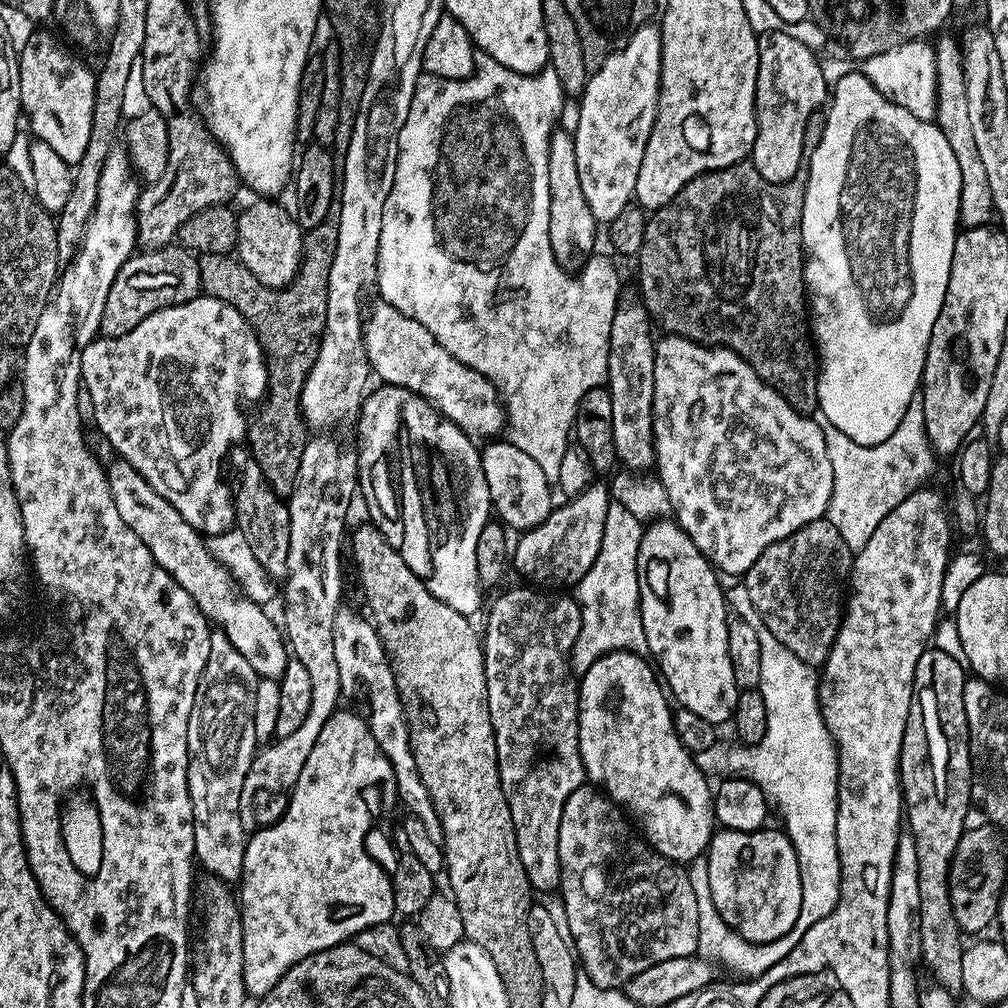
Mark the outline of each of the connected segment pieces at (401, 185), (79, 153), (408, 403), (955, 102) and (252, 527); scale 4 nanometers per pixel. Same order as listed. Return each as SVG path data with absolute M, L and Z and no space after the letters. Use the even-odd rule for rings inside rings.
M481 55L474 74L462 80L421 75L414 90L410 114L398 134L396 173L382 210L382 230L378 238L376 263L379 299L426 326L426 330L430 330L436 341L450 350L450 354L454 354L458 362L478 370L478 374L482 374L496 387L496 393L500 395L504 406L508 443L518 446L518 450L525 454L530 454L530 458L534 458L534 462L542 466L542 474L549 478L558 474L562 454L568 449L582 394L601 387L607 381L610 326L614 322L618 303L618 295L612 288L576 288L576 284L572 284L573 273L561 268L554 258L554 250L550 250L550 177L546 166L552 133L557 127L556 119L561 119L565 103L562 82L558 82L558 74L550 66L537 75L523 76L521 72L502 66L494 58Z
M32 32L29 41L18 52L19 96L32 134L49 143L64 162L75 166L84 156L90 141L96 76L72 52L74 50L62 42L48 32Z
M381 383L376 387L380 388L373 387L360 405L360 425L356 428L360 435L356 458L358 492L361 497L364 495L367 519L388 539L390 546L402 554L402 562L420 576L434 598L446 602L453 610L473 614L480 608L482 595L475 569L478 534L490 521L493 511L490 490L480 469L480 452L472 445L475 444L473 437L440 415L421 396L393 384Z
M939 35L934 42L936 51L936 114L935 123L938 124L950 150L957 159L958 170L961 171L961 191L959 195L959 227L980 228L991 223L994 216L994 206L987 173L976 149L973 128L969 121L968 100L966 98L965 78L962 68L961 45L954 37ZM991 218L991 220L990 220Z
M236 446L230 452L230 464L236 471L236 484L232 488L232 498L236 506L235 527L246 536L251 553L265 574L273 581L280 582L288 575L288 555L290 554L290 514L288 505L269 486L258 462L251 451L244 446Z

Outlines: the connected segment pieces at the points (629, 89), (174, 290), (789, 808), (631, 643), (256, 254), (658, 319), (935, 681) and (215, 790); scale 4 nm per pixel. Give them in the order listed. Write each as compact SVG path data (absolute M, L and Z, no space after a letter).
M649 22L641 26L633 36L627 40L597 72L591 73L588 85L584 87L584 95L579 97L580 121L574 125L574 139L576 141L576 157L578 158L578 179L582 181L582 194L586 194L586 203L590 205L590 214L594 214L597 222L611 222L626 210L628 204L633 203L636 194L636 183L638 182L638 166L642 166L642 154L646 150L646 142L650 138L650 130L654 126L656 117L656 104L660 100L660 59L662 58L662 42L660 41L660 30L655 23Z
M165 246L151 250L140 250L133 254L118 270L110 294L106 294L106 310L102 310L100 336L121 336L150 314L171 304L185 304L201 295L200 262L183 246Z
M734 582L731 587L728 586L725 589L725 605L733 611L735 617L739 620L749 623L751 627L753 627L755 634L758 639L758 648L761 653L761 673L759 675L760 678L760 687L759 691L763 694L763 700L766 702L766 732L763 734L762 742L758 742L756 744L749 745L741 745L741 744L733 744L734 746L730 747L729 750L726 750L724 743L717 742L714 746L710 747L708 750L699 753L698 763L700 765L700 769L702 769L705 775L714 776L716 773L720 773L718 775L725 776L728 778L740 778L748 779L750 781L755 782L757 786L762 790L763 794L769 800L771 807L776 810L779 816L784 820L784 825L782 825L783 831L786 833L788 840L794 846L794 850L798 854L798 870L800 871L800 877L802 878L802 910L798 914L798 922L796 925L792 927L786 935L782 938L778 938L774 942L770 942L769 944L750 944L747 942L742 942L739 934L731 928L728 923L723 920L722 917L718 914L718 910L714 906L714 902L710 898L710 890L708 889L708 883L710 882L710 874L708 873L708 862L707 859L701 858L698 860L693 860L691 863L687 865L686 871L688 877L690 878L690 886L694 886L694 898L698 898L698 946L696 947L696 952L699 955L703 956L706 960L711 960L715 962L721 969L729 968L732 972L737 972L737 977L740 978L755 978L760 976L766 970L770 970L777 964L778 962L782 962L786 958L786 954L790 954L790 950L794 950L794 946L798 946L798 942L800 939L804 937L806 934L806 930L810 930L810 926L814 926L814 922L822 922L822 918L826 918L826 914L830 914L830 910L834 910L834 906L838 902L838 894L840 893L840 859L838 858L838 846L836 845L836 826L837 826L837 750L836 744L833 742L832 735L829 730L826 729L825 720L821 716L820 710L820 695L819 695L819 673L815 667L809 666L806 663L802 662L800 658L797 658L792 651L788 650L784 644L780 644L774 636L772 636L770 630L766 628L763 624L760 616L758 616L758 612L754 610L754 606L752 606L750 602L750 597L748 595L748 591L742 582Z
M628 532L624 552L599 549L594 566L590 566L579 584L575 585L574 597L581 612L581 632L571 653L570 668L573 673L583 674L595 660L608 652L633 652L635 656L644 656L648 652L638 594L638 554L643 537L644 532Z
M256 198L256 201L244 213L241 211L237 215L237 238L234 252L240 263L248 267L250 274L258 278L258 282L262 282L267 288L286 288L300 273L300 263L304 261L304 232L300 223L296 221L295 215L289 209L287 212L282 205L276 203L280 202L272 198Z
M750 162L731 164L725 168L719 168L713 172L704 172L696 176L676 195L666 206L655 209L648 216L648 225L644 241L638 253L640 260L640 293L644 309L655 327L661 333L670 336L681 336L687 340L693 340L696 344L707 344L718 348L728 348L734 354L738 354L753 368L786 402L795 412L812 414L818 408L818 353L814 347L813 337L810 335L810 316L806 311L806 289L804 287L804 242L800 233L802 222L804 183L808 181L808 169L801 166L795 180L789 180L787 184L771 184L758 174L758 170Z
M935 646L924 649L918 658L914 678L914 698L910 702L910 714L906 722L906 734L902 738L900 751L900 791L906 805L906 828L912 834L918 856L918 890L921 892L920 909L920 956L928 967L932 980L937 985L956 994L963 989L962 958L965 945L960 944L962 933L956 925L952 913L952 903L948 898L948 867L952 865L952 855L966 831L968 804L972 798L972 759L968 749L968 723L962 702L966 668Z
M212 632L210 658L200 675L188 723L188 793L192 799L195 859L207 875L225 882L239 881L246 833L240 817L242 782L258 751L254 734L254 692L250 682L257 674L223 634Z

